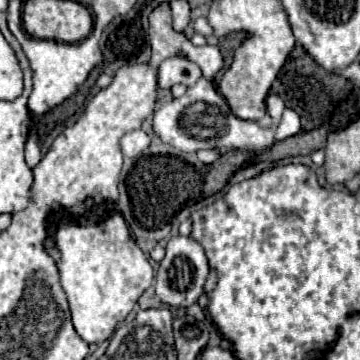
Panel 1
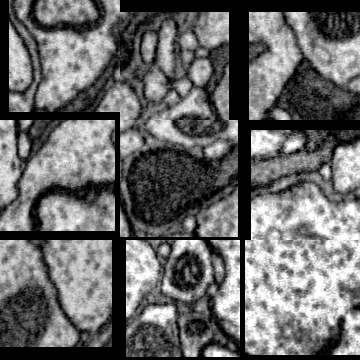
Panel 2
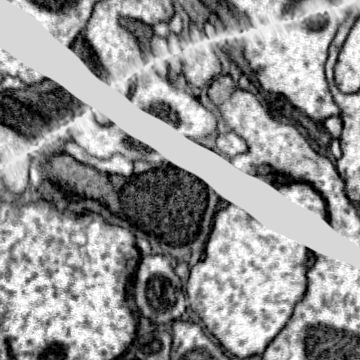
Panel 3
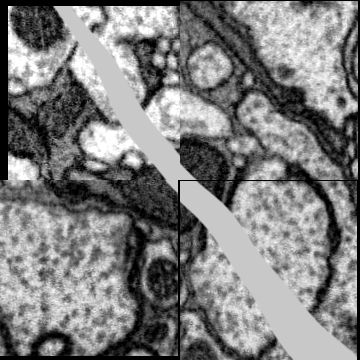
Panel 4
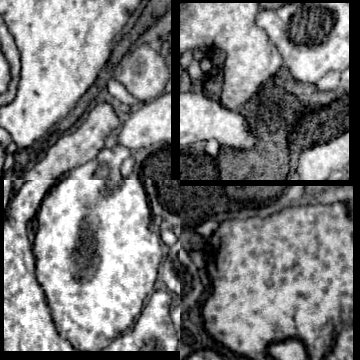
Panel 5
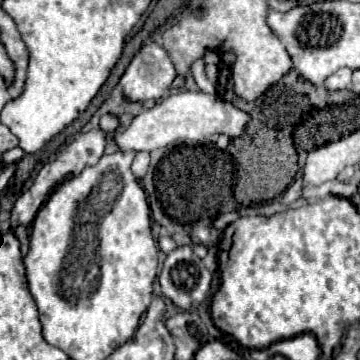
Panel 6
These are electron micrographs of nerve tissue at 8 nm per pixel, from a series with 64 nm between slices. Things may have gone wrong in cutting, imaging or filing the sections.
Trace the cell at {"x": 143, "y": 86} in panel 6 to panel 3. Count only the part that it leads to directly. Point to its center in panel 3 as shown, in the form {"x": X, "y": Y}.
{"x": 199, "y": 65}

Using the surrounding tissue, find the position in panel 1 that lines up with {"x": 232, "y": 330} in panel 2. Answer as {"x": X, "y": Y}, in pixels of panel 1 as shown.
{"x": 227, "y": 334}

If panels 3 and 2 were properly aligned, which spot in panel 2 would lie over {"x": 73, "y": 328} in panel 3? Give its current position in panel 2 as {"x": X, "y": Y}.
{"x": 275, "y": 307}

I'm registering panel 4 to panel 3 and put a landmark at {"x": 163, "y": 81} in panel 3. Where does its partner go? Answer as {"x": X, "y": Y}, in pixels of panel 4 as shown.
{"x": 179, "y": 88}

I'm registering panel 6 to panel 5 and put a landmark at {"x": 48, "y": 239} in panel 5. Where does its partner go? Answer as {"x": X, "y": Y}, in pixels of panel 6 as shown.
{"x": 44, "y": 249}

